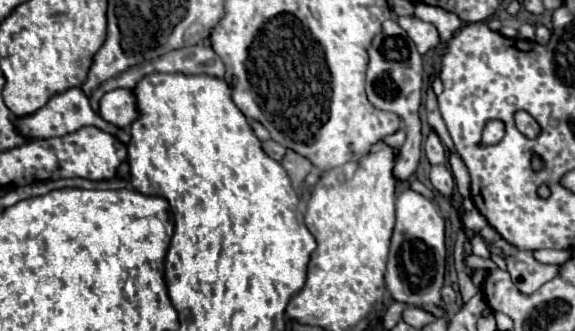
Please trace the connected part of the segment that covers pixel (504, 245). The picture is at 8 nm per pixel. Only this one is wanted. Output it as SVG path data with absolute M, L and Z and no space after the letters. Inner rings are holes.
M486 225L482 231L478 231L478 235L484 239L484 243L488 247L496 247L502 251L506 269L508 269L514 285L522 293L534 293L546 281L550 281L554 275L558 275L558 267L538 263L530 251L522 251L522 249L510 245L506 239L502 239L498 235L498 231L494 231L494 227Z

